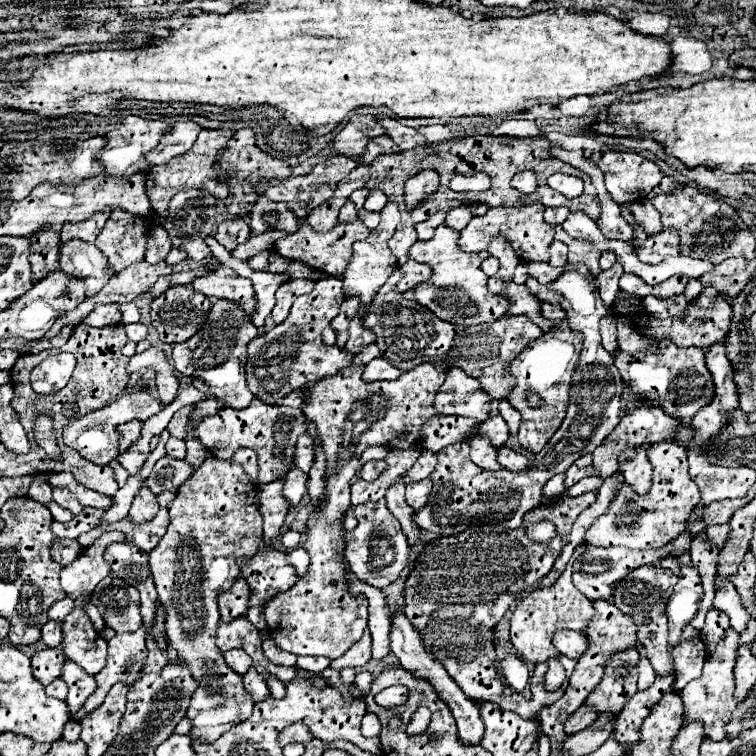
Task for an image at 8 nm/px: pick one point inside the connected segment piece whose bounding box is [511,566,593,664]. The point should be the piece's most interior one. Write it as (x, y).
(546, 610)

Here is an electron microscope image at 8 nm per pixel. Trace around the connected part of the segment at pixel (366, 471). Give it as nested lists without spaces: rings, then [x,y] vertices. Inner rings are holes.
[[[371,460],[371,462],[365,462],[363,468],[361,468],[361,478],[367,480],[367,482],[373,482],[383,470],[385,470],[385,460]]]

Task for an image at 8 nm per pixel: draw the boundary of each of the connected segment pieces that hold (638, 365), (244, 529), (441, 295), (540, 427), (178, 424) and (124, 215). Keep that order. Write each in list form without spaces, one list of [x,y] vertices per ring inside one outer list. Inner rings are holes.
[[[669,340],[659,342],[659,354],[615,354],[615,366],[619,368],[627,386],[633,392],[641,394],[643,398],[657,402],[667,414],[675,416],[677,420],[693,418],[699,408],[713,400],[713,378],[705,366],[703,350],[701,348],[677,348]]]
[[[209,456],[193,472],[193,476],[177,490],[177,496],[169,506],[177,506],[177,514],[171,516],[171,526],[167,528],[167,534],[149,552],[149,566],[155,588],[159,592],[157,604],[165,608],[165,636],[169,640],[169,648],[175,650],[179,660],[185,660],[185,664],[189,664],[193,678],[197,678],[197,692],[193,692],[187,708],[187,718],[193,724],[189,736],[191,740],[213,742],[223,732],[227,732],[229,726],[245,720],[253,710],[253,700],[243,688],[243,678],[237,676],[237,672],[233,672],[225,664],[221,650],[215,646],[215,634],[219,624],[217,594],[231,588],[231,584],[239,578],[239,562],[245,560],[247,556],[253,556],[253,552],[257,552],[259,544],[263,542],[259,494],[257,494],[257,486],[251,484],[251,480],[247,478],[245,470],[239,464]],[[217,558],[223,558],[223,572],[211,570]]]
[[[441,224],[431,240],[417,240],[413,248],[409,248],[409,258],[425,262],[433,270],[433,276],[425,284],[419,284],[411,290],[415,300],[425,308],[433,310],[437,318],[455,326],[485,324],[501,318],[507,312],[509,302],[503,296],[489,294],[487,276],[480,268],[483,260],[489,256],[489,252],[463,252],[459,248],[459,232]]]
[[[555,320],[553,328],[549,328],[549,332],[545,332],[541,338],[533,340],[533,344],[529,344],[521,354],[517,354],[513,358],[513,362],[509,364],[509,374],[517,380],[515,392],[517,394],[507,394],[509,404],[513,404],[515,410],[519,410],[523,424],[519,426],[519,444],[523,448],[527,448],[529,452],[537,454],[541,452],[541,448],[547,444],[547,440],[555,434],[555,430],[561,426],[563,418],[565,418],[565,408],[569,404],[569,386],[571,386],[571,376],[573,370],[577,366],[579,354],[581,354],[581,344],[583,344],[583,336],[581,332],[569,328],[569,320]],[[523,392],[535,392],[539,394],[545,402],[541,408],[531,408],[525,402],[525,394]]]
[[[185,406],[185,408],[181,408],[175,416],[173,416],[173,420],[169,422],[169,426],[167,426],[167,430],[175,436],[175,438],[183,438],[185,436],[185,428],[187,428],[187,418],[189,418],[189,412],[191,412],[193,408],[191,406]]]
[[[117,208],[111,212],[107,224],[99,232],[95,246],[109,258],[109,266],[115,272],[121,272],[123,268],[143,260],[149,236],[149,220],[129,216],[129,212]]]

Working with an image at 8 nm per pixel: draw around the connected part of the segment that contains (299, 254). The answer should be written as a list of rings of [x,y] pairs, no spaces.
[[[355,218],[353,222],[339,222],[335,228],[331,228],[329,232],[317,232],[313,228],[309,228],[309,224],[305,222],[295,234],[291,234],[289,238],[277,240],[275,242],[275,252],[283,258],[289,260],[299,260],[311,268],[323,270],[327,274],[335,274],[341,276],[351,260],[351,244],[357,240],[365,240],[367,238],[367,226],[361,222],[361,218]]]

